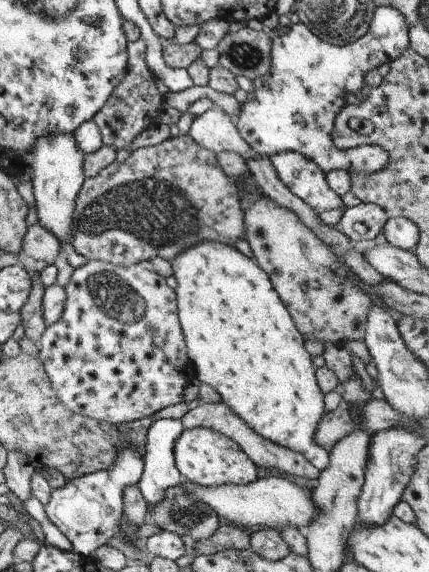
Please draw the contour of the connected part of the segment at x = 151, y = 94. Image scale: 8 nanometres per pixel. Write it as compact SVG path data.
M140 39L127 42L126 74L101 109L91 118L101 134L102 146L113 148L115 152L126 148L142 130L150 126L150 122L164 107L163 95L156 89L145 61L145 42Z

